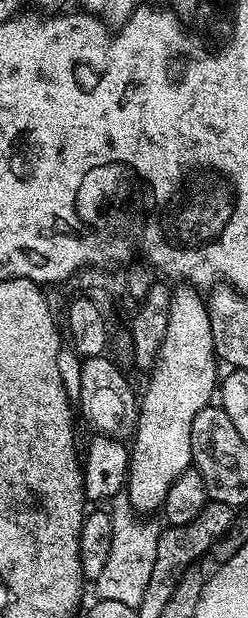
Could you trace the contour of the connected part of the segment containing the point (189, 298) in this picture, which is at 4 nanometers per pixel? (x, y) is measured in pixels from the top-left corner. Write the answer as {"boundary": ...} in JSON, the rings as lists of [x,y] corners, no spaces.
{"boundary":[[[185,284],[182,290],[173,290],[169,300],[167,330],[163,342],[159,344],[159,352],[155,356],[155,364],[148,375],[149,383],[145,391],[139,394],[137,412],[137,431],[133,433],[129,446],[129,476],[125,479],[124,491],[129,494],[130,504],[138,515],[145,516],[148,510],[160,511],[165,504],[167,488],[185,470],[193,466],[191,448],[191,424],[200,409],[214,401],[215,391],[219,386],[219,359],[213,353],[213,337],[211,336],[211,320],[209,307],[200,298],[194,287]]]}

